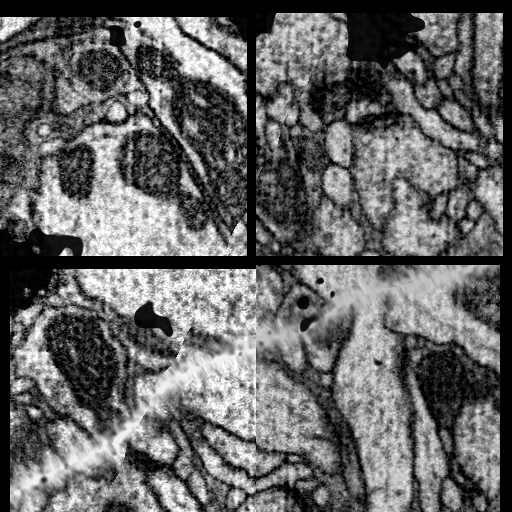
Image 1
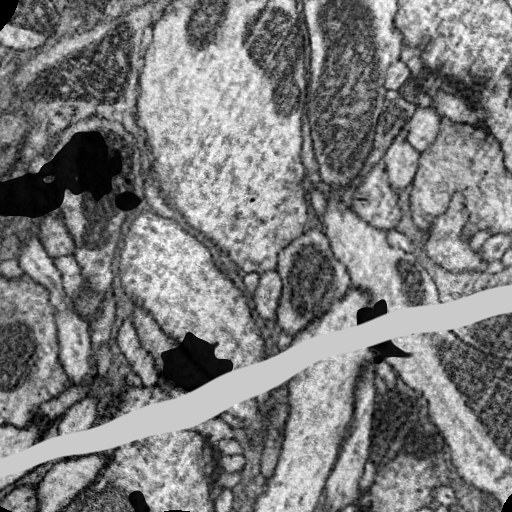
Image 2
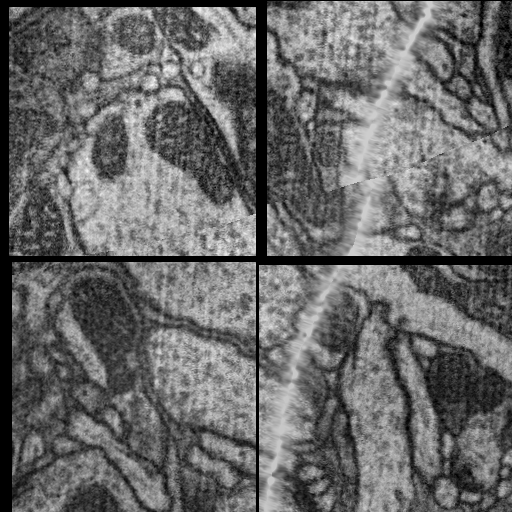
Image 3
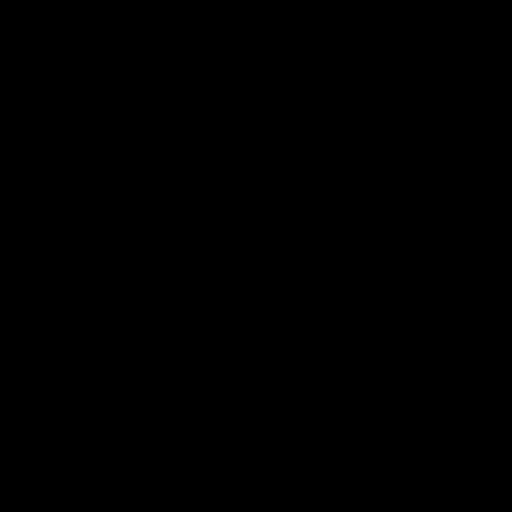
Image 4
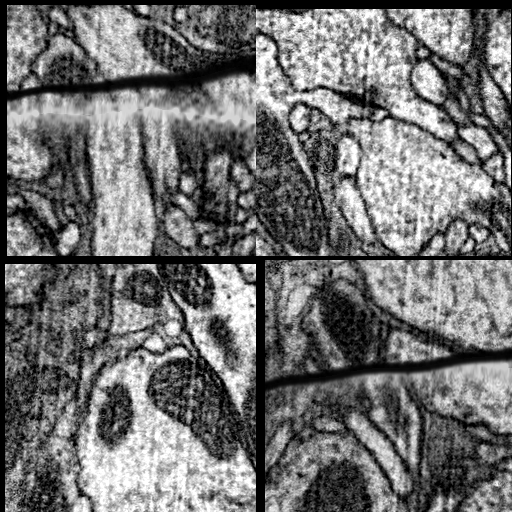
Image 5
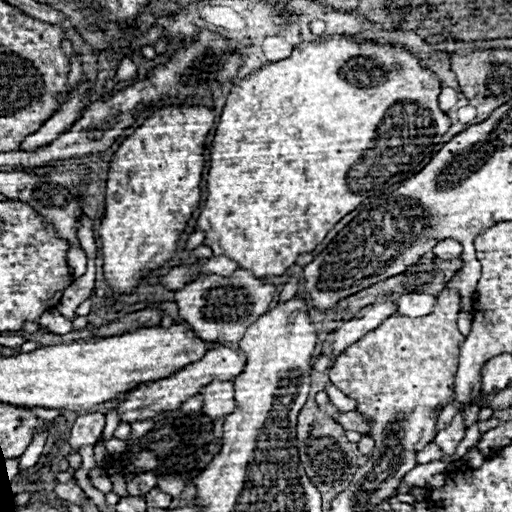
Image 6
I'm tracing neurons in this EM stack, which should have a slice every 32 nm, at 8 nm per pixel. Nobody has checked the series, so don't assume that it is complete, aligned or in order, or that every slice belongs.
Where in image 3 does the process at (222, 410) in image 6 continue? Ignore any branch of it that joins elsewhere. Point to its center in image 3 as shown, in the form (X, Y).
(427, 347)

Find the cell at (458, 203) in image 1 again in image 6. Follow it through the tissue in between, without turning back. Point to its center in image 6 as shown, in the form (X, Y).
(352, 421)

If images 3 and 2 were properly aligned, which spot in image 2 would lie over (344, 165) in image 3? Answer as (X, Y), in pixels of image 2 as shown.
(402, 141)

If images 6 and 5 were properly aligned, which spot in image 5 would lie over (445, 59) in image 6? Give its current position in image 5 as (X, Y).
(117, 342)

